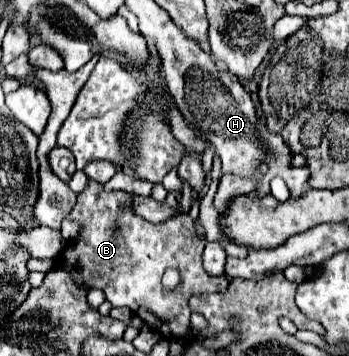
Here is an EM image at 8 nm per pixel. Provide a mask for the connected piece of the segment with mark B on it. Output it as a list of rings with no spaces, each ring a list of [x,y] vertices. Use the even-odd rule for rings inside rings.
[[[90,181],[88,187],[78,195],[78,201],[74,205],[74,211],[70,211],[70,219],[80,223],[80,235],[70,241],[70,245],[62,251],[60,263],[64,271],[68,271],[76,285],[82,289],[102,289],[106,299],[114,307],[128,307],[134,315],[138,315],[146,325],[154,327],[156,331],[162,333],[166,339],[178,339],[190,329],[190,309],[188,309],[188,299],[194,293],[224,293],[228,287],[226,275],[212,277],[204,271],[202,267],[202,251],[206,245],[206,239],[198,237],[194,231],[194,221],[188,215],[176,215],[170,217],[162,223],[148,223],[146,219],[138,217],[132,213],[130,207],[130,193],[124,191],[110,191],[106,193],[100,183]],[[166,269],[178,269],[182,283],[174,291],[162,289],[162,273]]]

